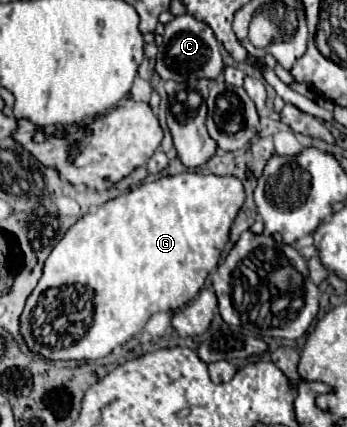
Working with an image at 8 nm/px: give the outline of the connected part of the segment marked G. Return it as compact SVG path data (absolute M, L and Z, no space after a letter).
M186 171L136 185L128 193L88 211L52 249L38 285L26 299L20 315L20 335L28 349L52 361L100 359L140 333L154 313L186 305L198 295L206 275L218 265L230 225L244 205L244 197L242 181L236 177Z

